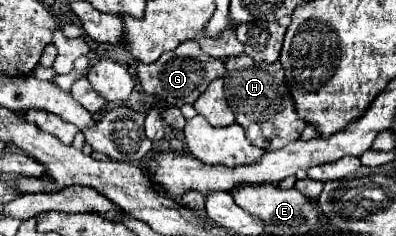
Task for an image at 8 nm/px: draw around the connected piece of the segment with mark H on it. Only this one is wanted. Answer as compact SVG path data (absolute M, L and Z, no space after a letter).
M246 54L228 58L224 92L230 110L236 114L236 122L246 130L246 138L254 146L260 146L264 150L280 150L300 138L306 124L296 116L292 96L284 80L284 70L278 62L254 62Z

